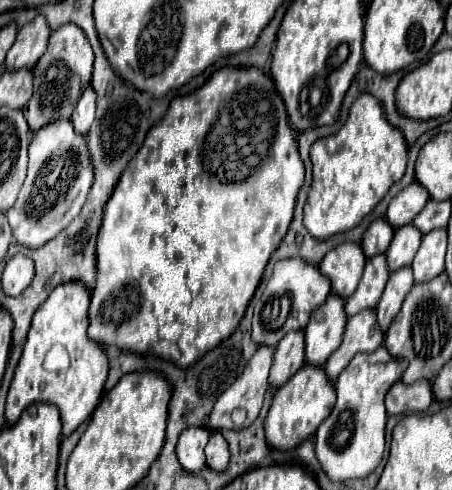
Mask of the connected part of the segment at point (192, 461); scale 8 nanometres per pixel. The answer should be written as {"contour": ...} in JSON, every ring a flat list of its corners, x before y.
{"contour":[[192,426,180,434,176,454,184,470,200,472,206,466,204,446,208,444,208,438,210,438,210,430,206,426]]}

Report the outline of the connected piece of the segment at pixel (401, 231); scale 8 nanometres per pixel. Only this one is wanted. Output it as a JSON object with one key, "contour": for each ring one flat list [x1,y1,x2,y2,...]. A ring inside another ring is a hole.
{"contour":[[406,224,394,230,394,238,390,242,390,248,386,250,390,272,412,264,414,254,418,252,420,240,422,240,422,232,414,224]]}

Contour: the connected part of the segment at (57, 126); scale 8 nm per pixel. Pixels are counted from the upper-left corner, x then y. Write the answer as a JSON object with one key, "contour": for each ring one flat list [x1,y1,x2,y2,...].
{"contour":[[58,118,56,122,46,124,40,130,36,130,34,138,30,142,30,148,28,148,26,180,22,184,22,190,20,190,16,204,6,212,14,240,22,246,28,246,28,248,40,248,46,242,50,242,52,238,56,238,80,214,82,206,86,204,86,198,88,198,92,184,94,184,94,164,92,164,92,156,88,150,88,140,84,134,78,134,74,130,70,120]]}

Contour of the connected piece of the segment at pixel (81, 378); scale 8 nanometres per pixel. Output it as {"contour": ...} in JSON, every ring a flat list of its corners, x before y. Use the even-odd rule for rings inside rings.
{"contour":[[72,280,66,284,60,284,50,294,50,300,42,304,42,308,34,314,26,348,20,356,20,362,16,366,14,380,10,384,10,392,6,398,6,420,8,424,14,424,24,408,28,408,32,402,48,402,60,408,62,416,62,436,70,436,84,420,92,416,96,410,104,384,108,378,108,356,100,344,94,344,88,340,88,304,90,304,90,292,82,280],[62,344,70,356,70,366,66,372,46,372,42,368,46,352,54,346]]}

